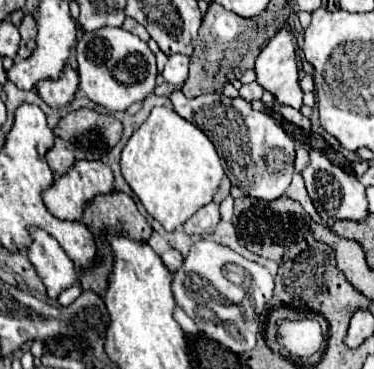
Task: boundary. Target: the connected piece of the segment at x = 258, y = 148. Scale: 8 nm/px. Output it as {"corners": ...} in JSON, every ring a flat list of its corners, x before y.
{"corners":[[173,90,169,98,175,112,195,124,213,142,233,186,257,200,277,200,285,194,291,184,291,176,295,174,295,144,269,114,253,110,243,98,231,100,219,92,185,98,181,90]]}

